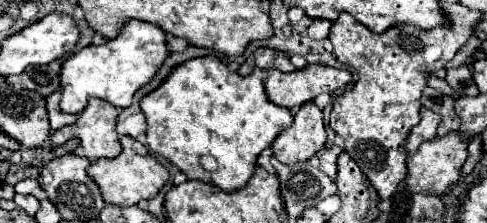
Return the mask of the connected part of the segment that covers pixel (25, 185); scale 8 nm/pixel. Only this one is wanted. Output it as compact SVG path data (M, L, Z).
M22 180L16 184L16 192L18 194L34 194L38 198L42 198L42 188L36 180Z

